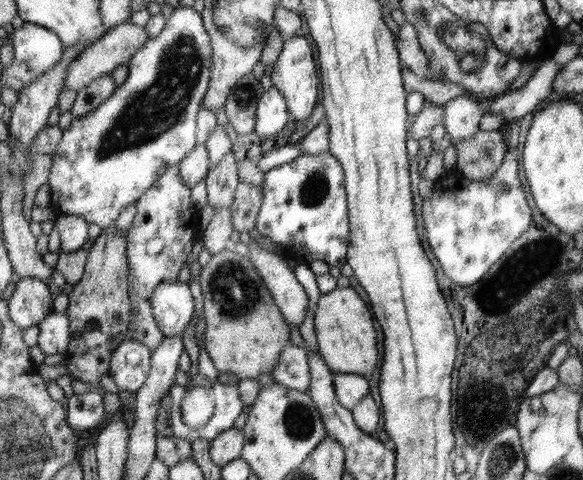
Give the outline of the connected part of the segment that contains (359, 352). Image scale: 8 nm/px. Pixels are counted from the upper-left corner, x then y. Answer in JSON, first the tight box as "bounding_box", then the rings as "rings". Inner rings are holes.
{"bounding_box":[313,286,378,376],"rings":[[[351,286],[321,294],[313,314],[318,351],[329,369],[338,374],[368,376],[378,364],[378,338],[366,302]]]}

